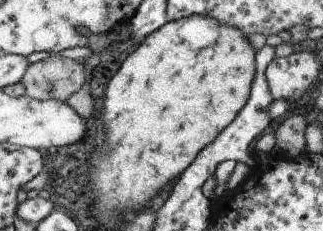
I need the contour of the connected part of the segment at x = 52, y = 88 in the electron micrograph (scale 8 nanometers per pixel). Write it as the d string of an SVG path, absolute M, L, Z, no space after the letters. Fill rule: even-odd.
M51 53L42 61L29 64L21 84L31 98L66 102L85 84L85 68L78 60Z

